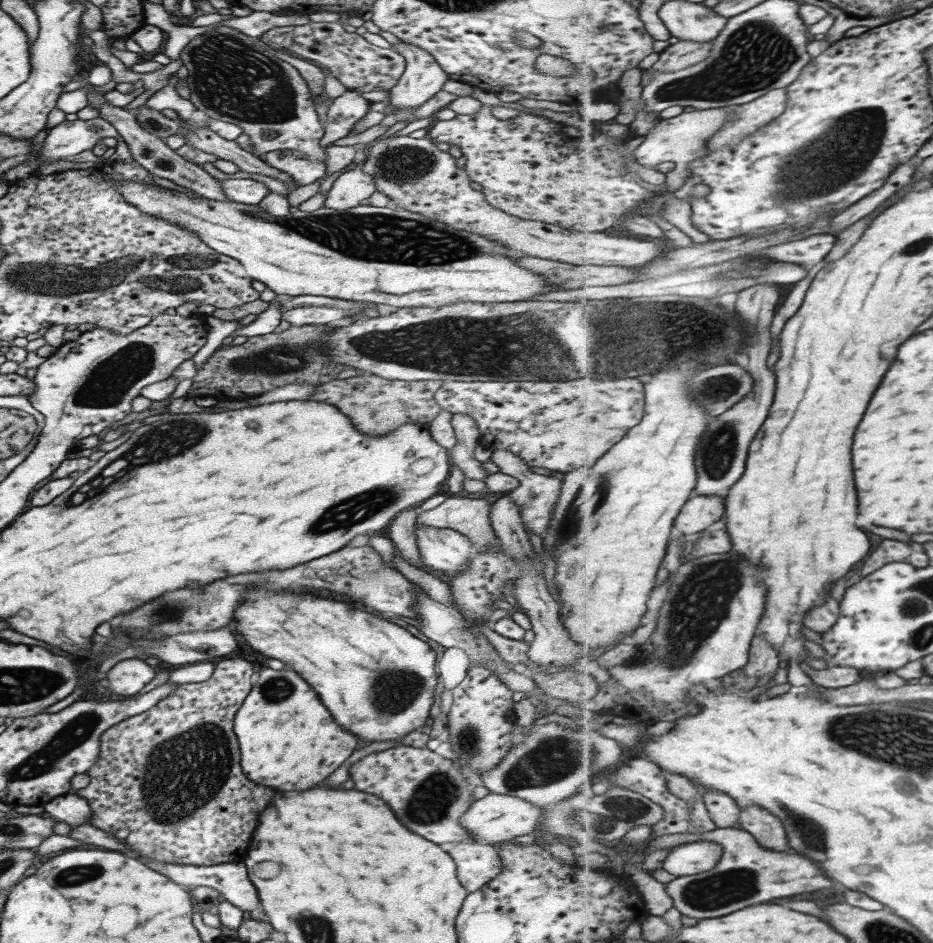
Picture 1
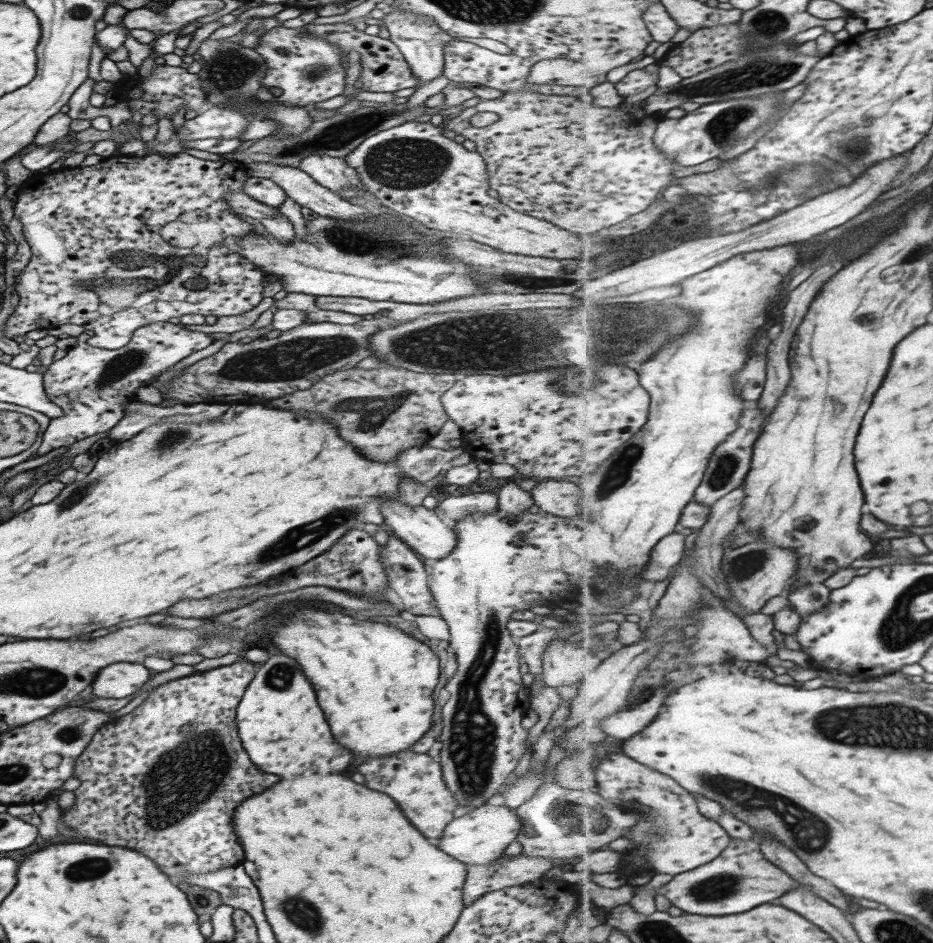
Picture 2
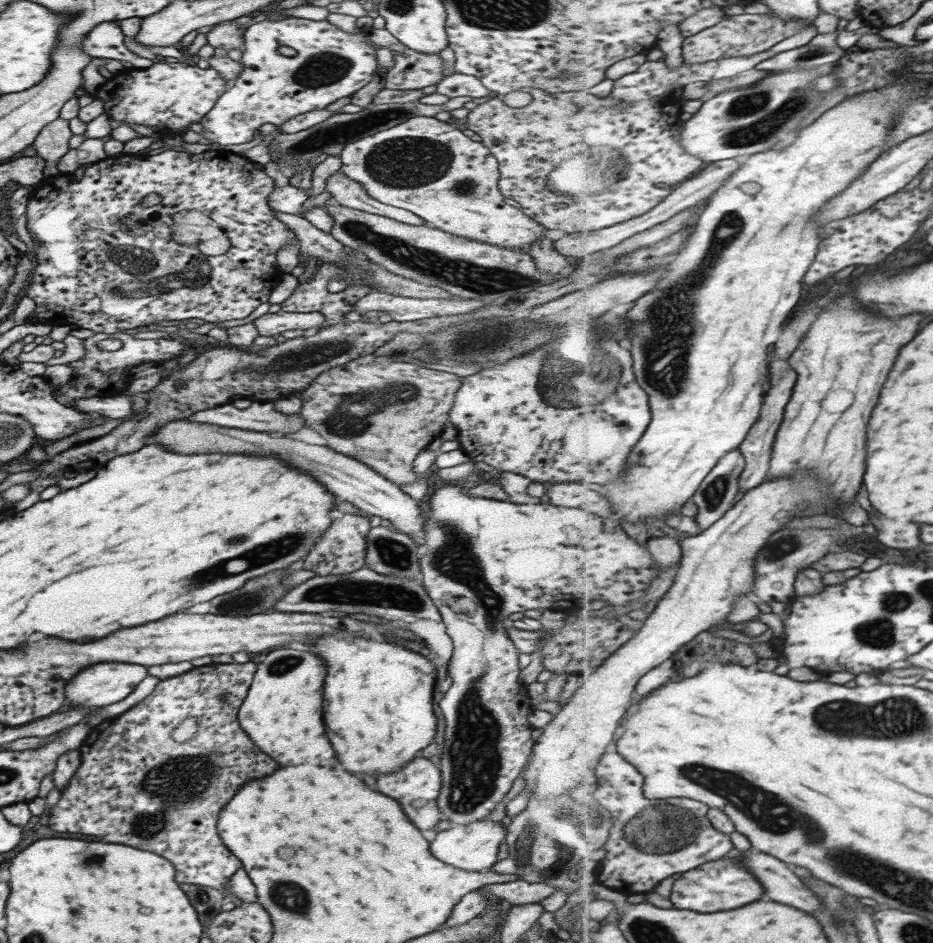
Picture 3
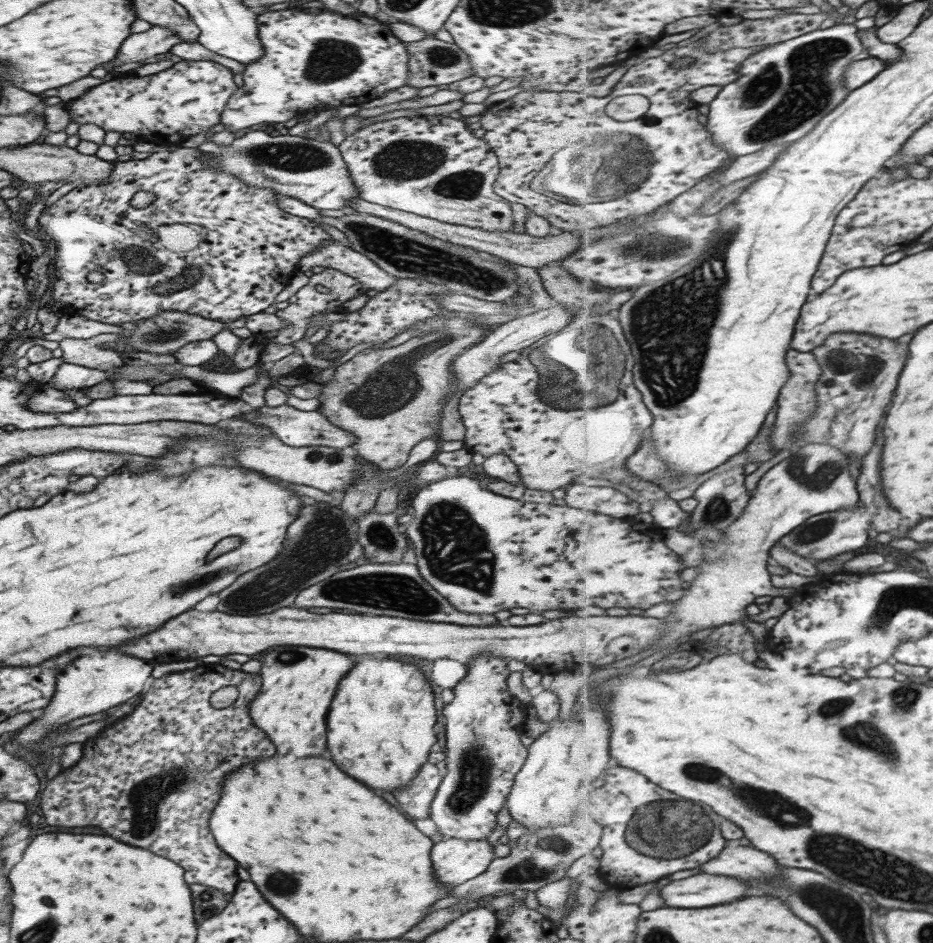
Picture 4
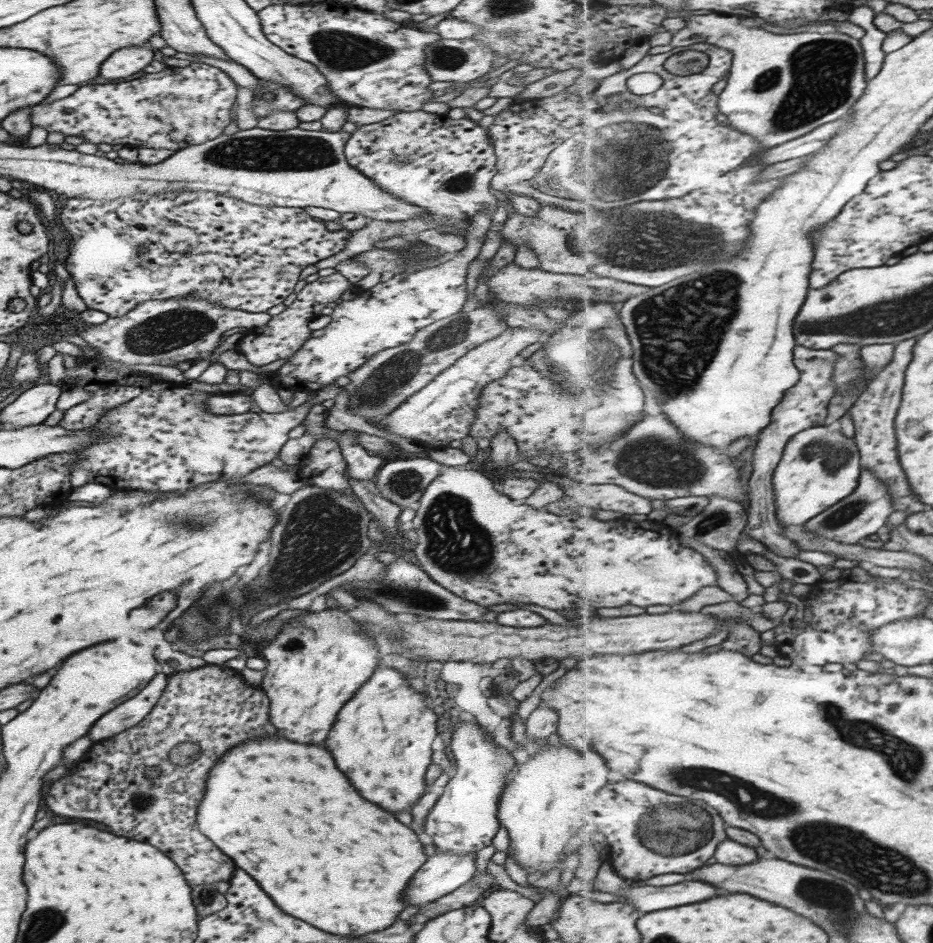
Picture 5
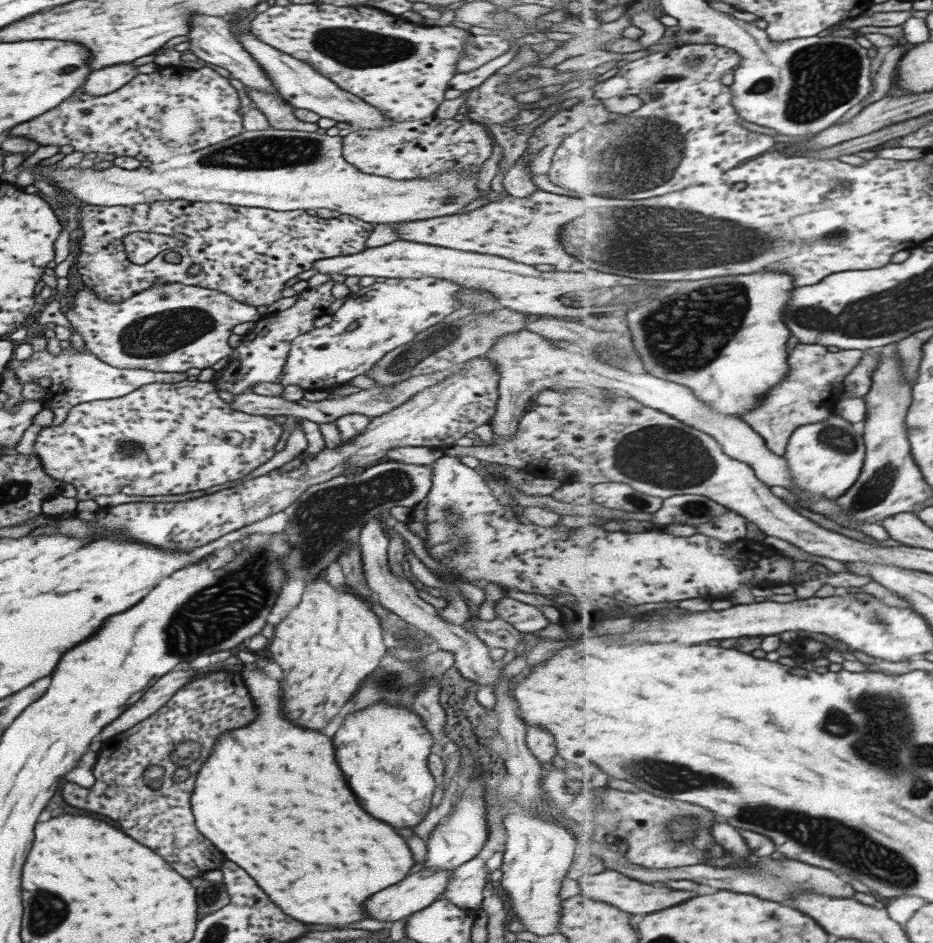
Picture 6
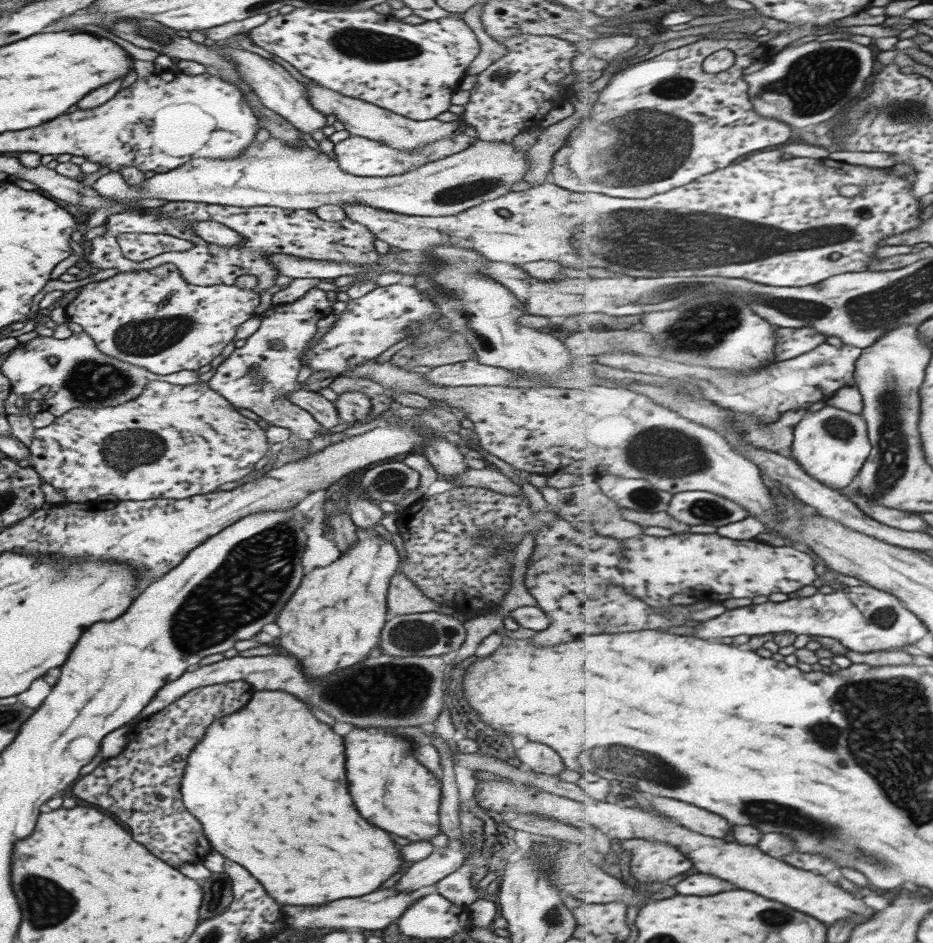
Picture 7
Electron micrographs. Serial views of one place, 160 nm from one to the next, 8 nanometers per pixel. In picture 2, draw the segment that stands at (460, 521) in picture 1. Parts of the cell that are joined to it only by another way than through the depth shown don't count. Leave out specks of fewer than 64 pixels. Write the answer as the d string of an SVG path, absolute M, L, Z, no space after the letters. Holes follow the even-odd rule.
M477 492L449 496L438 503L437 507L449 520L459 520L473 513L488 513L497 508L497 495L493 492Z

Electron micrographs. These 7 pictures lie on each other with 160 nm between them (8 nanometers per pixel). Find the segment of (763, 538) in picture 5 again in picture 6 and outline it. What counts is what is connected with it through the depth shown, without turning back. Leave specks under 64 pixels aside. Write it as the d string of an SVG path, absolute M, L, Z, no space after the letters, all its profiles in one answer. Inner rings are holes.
M801 344L789 353L789 378L780 387L773 387L763 403L753 412L743 415L742 420L749 423L763 438L767 446L778 455L786 453L791 435L797 427L804 424L825 422L833 416L833 404L843 393L843 382L853 369L861 363L863 351L844 350L829 352L819 344Z

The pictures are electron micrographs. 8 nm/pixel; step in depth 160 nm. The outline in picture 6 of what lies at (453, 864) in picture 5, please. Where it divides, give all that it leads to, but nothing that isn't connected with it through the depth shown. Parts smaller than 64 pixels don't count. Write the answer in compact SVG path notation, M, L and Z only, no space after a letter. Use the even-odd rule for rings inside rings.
M422 869L415 874L407 875L397 884L393 884L389 890L385 888L385 890L377 892L377 896L369 896L369 900L365 900L365 914L375 918L375 920L385 920L385 922L406 918L406 916L412 915L435 902L445 892L446 882L450 879L451 874L453 874L453 871Z

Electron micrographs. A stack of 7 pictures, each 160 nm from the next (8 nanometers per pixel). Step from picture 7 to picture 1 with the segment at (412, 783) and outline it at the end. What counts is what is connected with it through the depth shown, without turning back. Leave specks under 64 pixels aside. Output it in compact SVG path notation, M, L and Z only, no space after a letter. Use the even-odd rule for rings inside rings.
M263 590L245 594L243 604L233 612L233 620L237 622L235 632L241 634L253 650L281 660L295 670L317 692L319 700L341 728L367 742L399 742L411 731L426 729L430 721L428 712L436 683L435 651L407 630L375 616L371 630L369 618L369 614L351 610L343 602L323 600L311 594L273 594Z

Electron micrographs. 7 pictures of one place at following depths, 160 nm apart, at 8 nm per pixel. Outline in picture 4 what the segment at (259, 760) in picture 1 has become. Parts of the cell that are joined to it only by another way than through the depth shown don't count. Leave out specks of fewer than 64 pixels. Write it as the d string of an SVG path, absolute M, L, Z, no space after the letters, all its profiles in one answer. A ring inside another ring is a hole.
M277 646L263 652L260 664L260 689L248 710L252 723L269 736L269 740L277 748L277 754L291 752L295 756L319 756L325 750L325 714L339 680L349 672L353 660L347 654L325 648Z

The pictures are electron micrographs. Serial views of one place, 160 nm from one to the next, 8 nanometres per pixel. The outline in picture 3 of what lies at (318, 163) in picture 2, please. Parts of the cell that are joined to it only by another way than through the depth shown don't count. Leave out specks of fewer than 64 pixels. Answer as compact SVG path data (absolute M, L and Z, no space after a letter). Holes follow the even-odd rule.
M340 171L325 179L324 191L329 192L339 205L353 208L353 210L369 212L411 226L427 225L421 217L415 216L411 211L377 202L363 190L358 182L351 180Z

